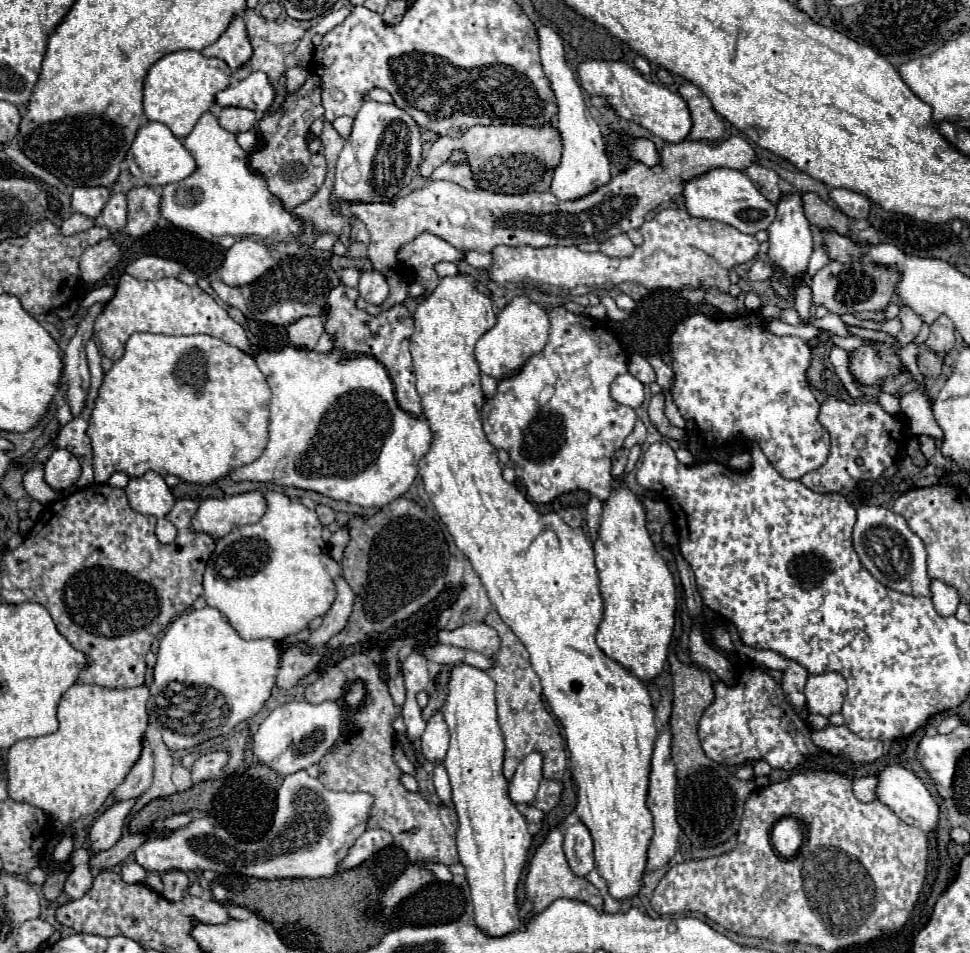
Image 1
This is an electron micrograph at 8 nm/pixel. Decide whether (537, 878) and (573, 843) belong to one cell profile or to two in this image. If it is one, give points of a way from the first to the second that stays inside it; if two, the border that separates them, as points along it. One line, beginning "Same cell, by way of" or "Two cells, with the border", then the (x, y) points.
Two cells, with the border (563, 829), (562, 847), (566, 859), (568, 860), (568, 865), (570, 866), (572, 873), (574, 873), (576, 877), (586, 878)

